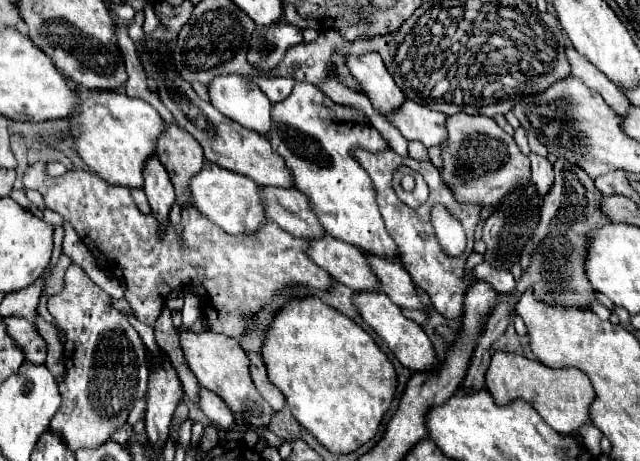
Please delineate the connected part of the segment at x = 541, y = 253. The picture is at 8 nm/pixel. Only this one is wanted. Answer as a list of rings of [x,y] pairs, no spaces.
[[[558,160],[554,164],[554,172],[556,172],[556,180],[554,180],[554,186],[550,188],[550,194],[546,194],[546,198],[544,198],[540,226],[534,232],[536,248],[532,250],[532,266],[524,272],[524,276],[520,280],[516,280],[514,298],[502,296],[498,300],[494,312],[490,314],[486,330],[478,342],[478,346],[482,346],[484,354],[490,354],[490,344],[504,334],[504,330],[508,326],[508,312],[516,304],[518,296],[530,288],[534,290],[536,298],[546,304],[588,308],[588,302],[594,300],[594,288],[588,282],[582,264],[584,264],[584,256],[586,256],[588,232],[594,226],[608,222],[608,218],[600,212],[602,194],[594,186],[592,178],[580,166],[574,166],[572,162]]]

